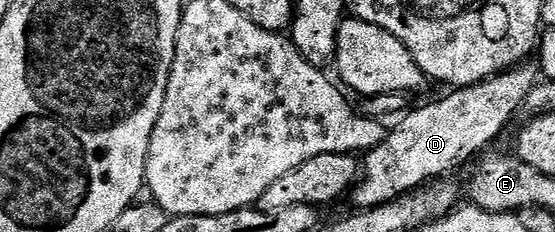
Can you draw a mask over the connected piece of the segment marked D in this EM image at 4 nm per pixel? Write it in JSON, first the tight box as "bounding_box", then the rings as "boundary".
{"bounding_box":[350,62,538,210],"boundary":[[[528,62],[521,63],[517,67],[510,68],[506,72],[499,72],[498,75],[491,76],[489,80],[483,80],[469,88],[449,91],[447,93],[449,96],[444,96],[441,100],[426,105],[425,108],[416,108],[412,113],[409,111],[401,115],[395,121],[396,129],[393,127],[388,137],[377,148],[371,148],[363,157],[362,179],[350,193],[350,200],[357,204],[355,207],[367,210],[389,204],[391,200],[397,200],[399,196],[404,196],[416,188],[422,188],[429,182],[447,177],[452,174],[448,172],[454,171],[463,160],[476,155],[479,157],[485,151],[483,148],[491,140],[496,140],[503,134],[504,127],[512,120],[512,115],[519,108],[525,107],[526,94],[530,94],[530,90],[538,83],[537,69],[535,67],[532,69],[530,65],[531,63]]]}

